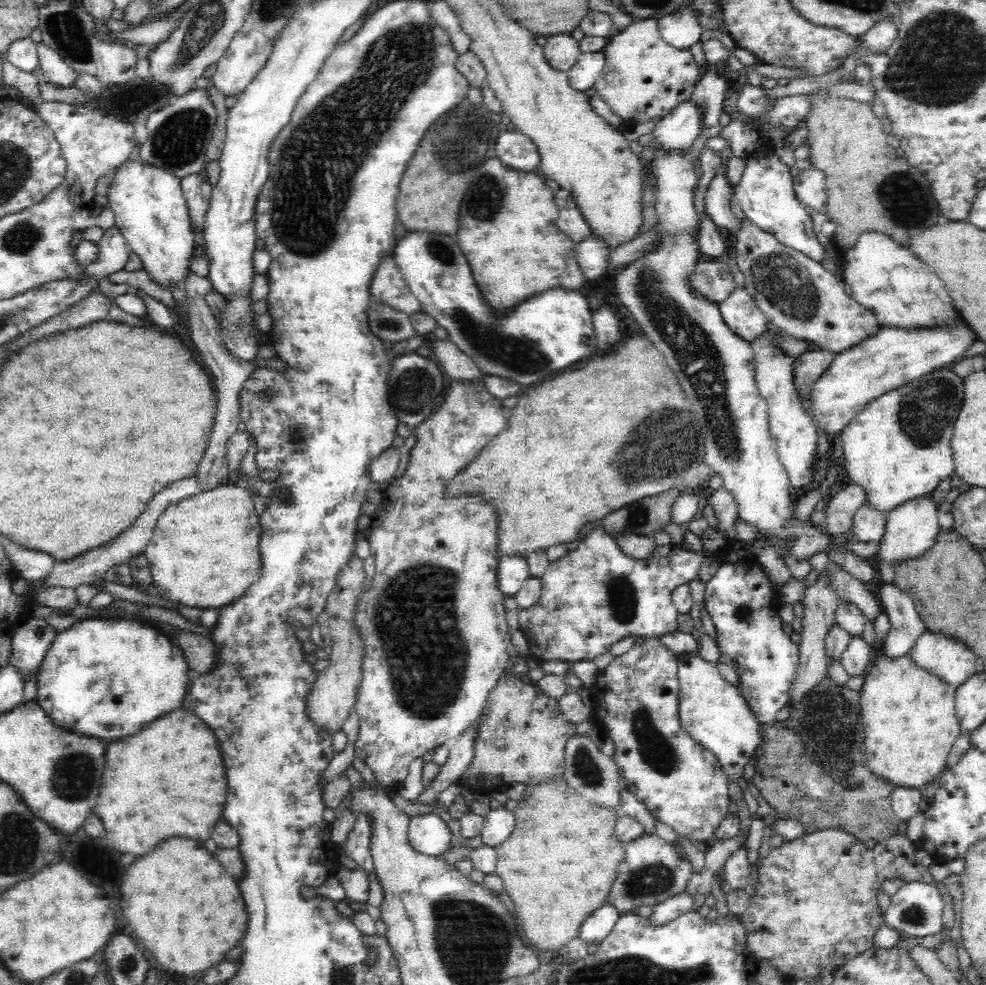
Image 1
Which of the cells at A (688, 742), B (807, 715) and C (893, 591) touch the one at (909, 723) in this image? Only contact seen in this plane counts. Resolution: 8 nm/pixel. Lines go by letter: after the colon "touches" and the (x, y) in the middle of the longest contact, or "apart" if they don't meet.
A: apart
B: touches (864, 745)
C: touches (892, 657)

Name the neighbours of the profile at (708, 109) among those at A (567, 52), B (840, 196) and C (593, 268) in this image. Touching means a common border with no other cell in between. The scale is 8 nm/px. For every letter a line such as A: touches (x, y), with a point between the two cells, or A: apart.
A: apart
B: apart
C: apart

